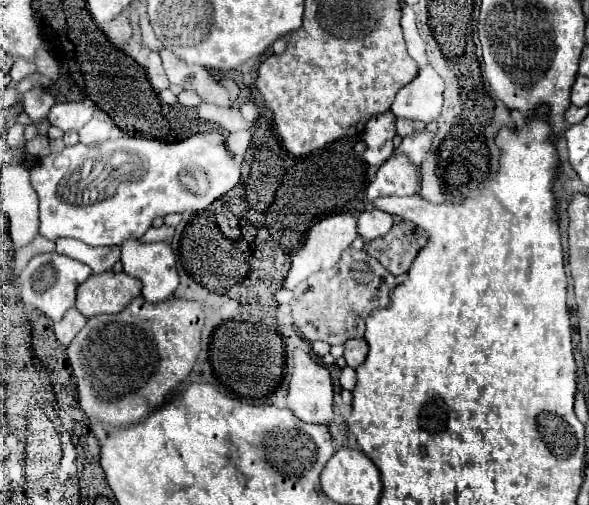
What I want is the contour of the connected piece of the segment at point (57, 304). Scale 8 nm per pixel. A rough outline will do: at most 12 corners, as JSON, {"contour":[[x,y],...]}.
{"contour":[[60,253],[36,255],[20,297],[52,321],[74,307],[92,269]]}

